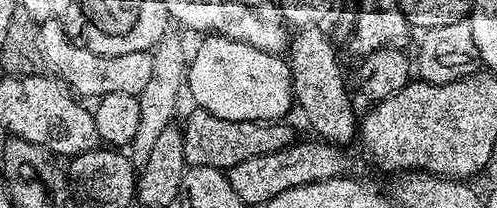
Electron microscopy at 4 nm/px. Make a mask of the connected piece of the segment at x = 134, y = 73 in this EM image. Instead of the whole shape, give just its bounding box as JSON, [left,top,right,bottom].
[40,18,152,98]

